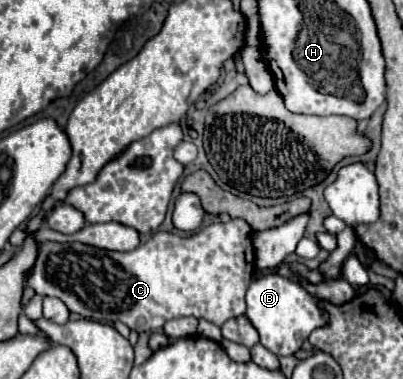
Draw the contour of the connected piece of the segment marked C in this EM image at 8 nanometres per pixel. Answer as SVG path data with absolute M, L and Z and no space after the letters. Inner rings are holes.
M234 218L228 222L210 224L192 236L154 232L144 244L130 252L100 250L80 242L44 242L40 244L38 260L26 282L36 290L36 294L60 298L72 314L80 314L82 318L104 324L120 320L138 334L152 334L156 330L162 330L168 320L180 316L194 316L198 320L202 318L216 326L222 326L228 318L242 316L246 312L244 296L254 272L254 246L250 236L250 224L246 220Z

